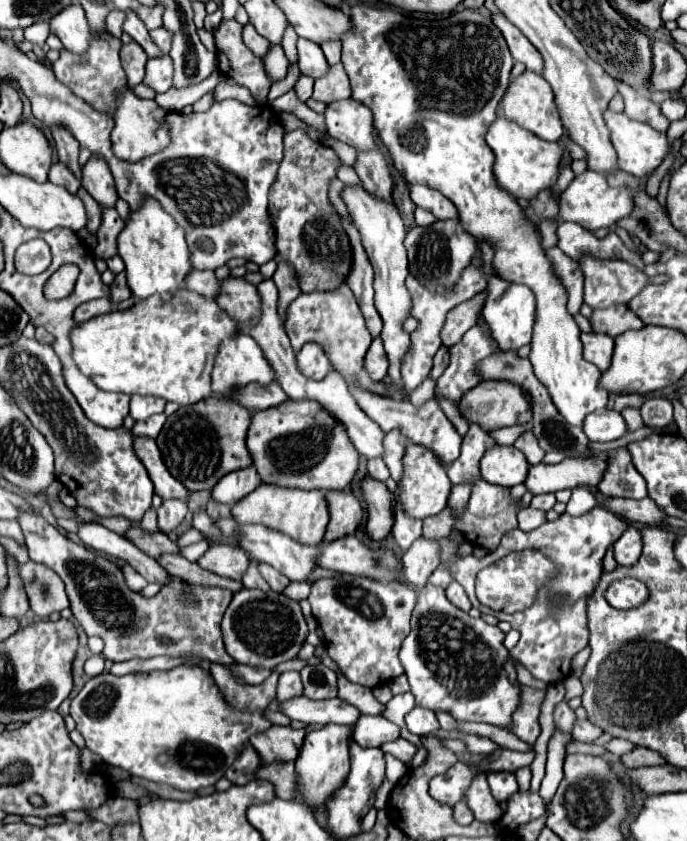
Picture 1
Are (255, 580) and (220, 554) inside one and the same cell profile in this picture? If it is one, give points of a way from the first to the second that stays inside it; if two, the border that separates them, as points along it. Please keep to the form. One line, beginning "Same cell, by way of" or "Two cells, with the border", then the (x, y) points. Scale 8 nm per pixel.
Two cells, with the border (241, 581), (243, 575), (246, 574), (247, 569), (250, 567), (250, 563), (248, 560), (249, 555)

